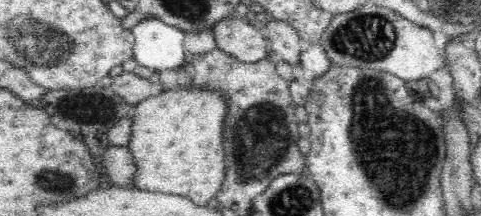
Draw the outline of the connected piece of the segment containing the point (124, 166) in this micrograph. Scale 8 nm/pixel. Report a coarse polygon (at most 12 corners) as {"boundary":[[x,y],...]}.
{"boundary":[[112,145],[103,167],[119,187],[133,187],[135,165],[128,147]]}

